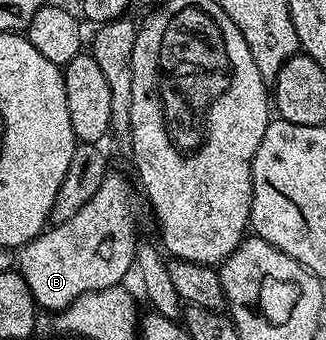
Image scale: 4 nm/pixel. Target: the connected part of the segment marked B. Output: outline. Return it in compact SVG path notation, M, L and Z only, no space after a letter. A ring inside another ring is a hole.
M112 171L106 179L102 179L102 187L98 187L94 199L90 199L90 203L86 203L86 207L82 207L74 219L45 228L32 241L20 246L18 271L22 279L26 279L26 287L30 287L30 295L41 310L59 311L70 307L78 295L121 284L125 280L123 277L133 272L137 244L136 217L132 214L132 185L122 174Z

